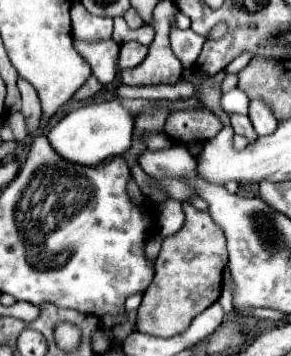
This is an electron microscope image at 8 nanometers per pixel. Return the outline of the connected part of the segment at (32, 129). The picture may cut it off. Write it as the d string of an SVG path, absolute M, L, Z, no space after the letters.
M19 78L17 86L19 86L21 96L23 96L23 110L21 112L23 112L23 116L27 116L27 134L35 136L39 132L39 120L41 120L41 106L39 106L37 92L23 78Z

